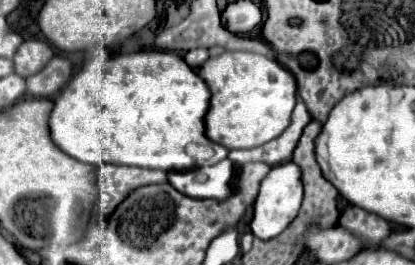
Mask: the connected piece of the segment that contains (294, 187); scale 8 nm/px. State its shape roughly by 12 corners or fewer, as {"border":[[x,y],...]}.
{"border":[[273,167],[261,181],[251,231],[267,241],[297,217],[301,169]]}

